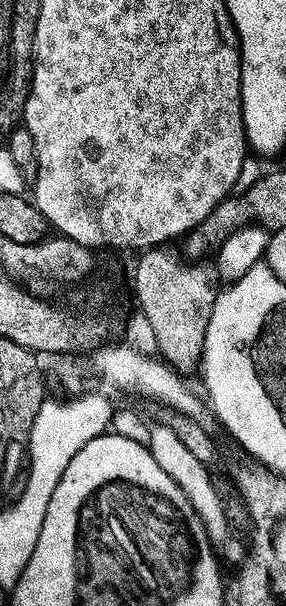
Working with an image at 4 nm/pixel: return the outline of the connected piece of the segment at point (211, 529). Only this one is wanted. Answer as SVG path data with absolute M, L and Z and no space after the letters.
M154 423L150 427L147 447L149 453L155 458L155 462L159 462L159 466L167 473L167 478L175 481L179 490L183 490L183 494L191 502L191 506L197 512L197 517L203 522L210 544L219 549L222 557L237 555L240 557L243 549L241 550L237 544L229 544L229 516L225 513L225 504L221 501L212 478L209 477L210 469L205 467L203 462L199 462L186 446L183 446L182 439L174 430L168 429L165 425Z

